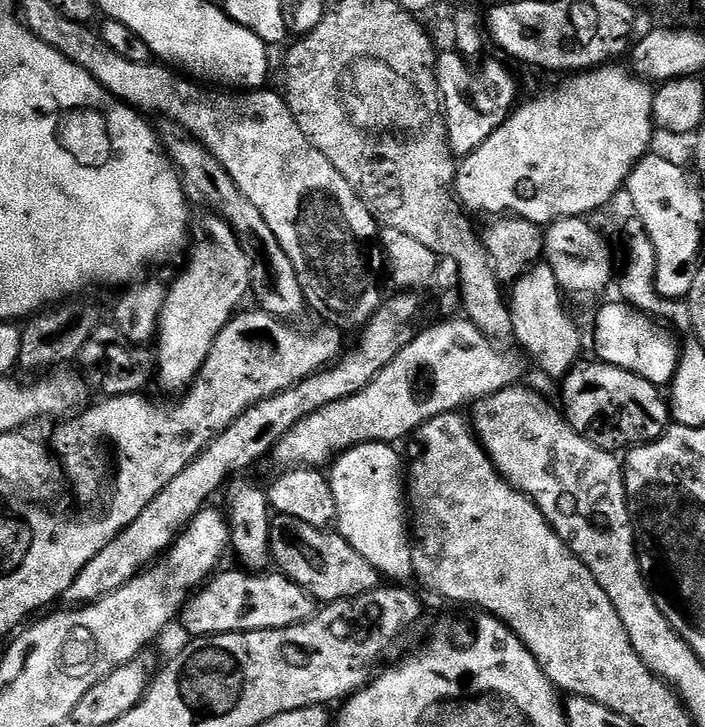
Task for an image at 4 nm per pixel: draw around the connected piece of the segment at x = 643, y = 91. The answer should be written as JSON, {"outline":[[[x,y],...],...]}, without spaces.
{"outline":[[[609,62],[601,67],[577,72],[569,75],[553,92],[548,92],[545,96],[536,96],[533,100],[528,100],[519,105],[513,111],[512,115],[500,125],[498,130],[494,130],[494,134],[490,134],[490,138],[486,138],[486,142],[482,142],[482,146],[478,150],[474,150],[468,156],[463,157],[459,161],[456,169],[456,183],[454,191],[458,197],[459,203],[463,205],[469,213],[476,212],[496,212],[492,214],[511,214],[521,216],[530,222],[547,226],[553,220],[562,216],[582,216],[587,217],[589,212],[607,209],[611,200],[616,195],[621,195],[622,189],[628,183],[628,176],[636,168],[637,162],[644,156],[649,155],[652,144],[652,128],[654,129],[654,117],[652,107],[654,106],[654,88],[649,81],[643,76],[637,76],[635,72],[627,67],[619,68],[619,63]]]}

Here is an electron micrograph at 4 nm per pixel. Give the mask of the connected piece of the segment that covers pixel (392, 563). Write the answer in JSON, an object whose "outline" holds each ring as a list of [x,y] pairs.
{"outline":[[[388,442],[378,444],[359,444],[335,457],[331,465],[330,479],[332,493],[336,499],[336,523],[340,535],[370,562],[385,577],[393,576],[393,581],[408,582],[413,579],[412,542],[410,539],[410,516],[406,511],[406,480],[400,476],[400,456]]]}

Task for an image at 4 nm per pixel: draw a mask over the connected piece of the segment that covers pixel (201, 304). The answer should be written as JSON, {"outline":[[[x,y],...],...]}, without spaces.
{"outline":[[[208,214],[208,217],[204,220],[204,240],[200,240],[191,245],[190,251],[187,253],[186,261],[188,260],[188,265],[184,268],[184,273],[177,278],[173,284],[170,284],[170,287],[165,291],[162,297],[162,314],[160,315],[160,326],[158,329],[158,341],[160,340],[160,352],[158,348],[158,384],[165,388],[168,392],[176,392],[172,394],[183,393],[186,389],[189,388],[192,383],[196,381],[197,374],[202,370],[202,366],[206,362],[206,358],[210,354],[210,350],[214,346],[214,340],[218,338],[218,334],[222,334],[222,330],[227,326],[232,317],[236,315],[238,309],[241,307],[240,304],[244,300],[244,295],[247,297],[252,291],[252,266],[254,263],[253,257],[250,255],[247,248],[244,247],[241,240],[236,236],[236,232],[233,230],[231,225],[227,223],[217,214]]]}

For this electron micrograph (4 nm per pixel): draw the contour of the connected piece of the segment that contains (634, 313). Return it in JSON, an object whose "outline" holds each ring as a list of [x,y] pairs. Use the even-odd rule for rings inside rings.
{"outline":[[[623,300],[604,305],[596,316],[594,326],[595,356],[601,363],[630,370],[657,386],[669,385],[681,357],[681,345],[665,325],[647,316]]]}

